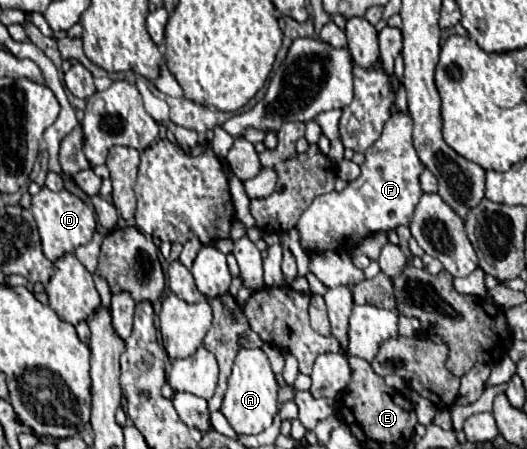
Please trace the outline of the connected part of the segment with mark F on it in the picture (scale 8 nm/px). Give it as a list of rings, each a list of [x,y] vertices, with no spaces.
[[[396,112],[390,116],[390,120],[384,124],[382,136],[366,150],[366,160],[362,164],[362,172],[356,180],[348,182],[342,192],[328,192],[318,196],[300,216],[296,228],[300,230],[300,244],[306,252],[326,252],[332,248],[342,246],[354,246],[366,236],[398,226],[408,226],[412,220],[412,212],[416,210],[416,204],[420,196],[424,194],[420,188],[420,174],[424,170],[424,164],[420,162],[414,146],[412,146],[412,118],[408,114]]]

